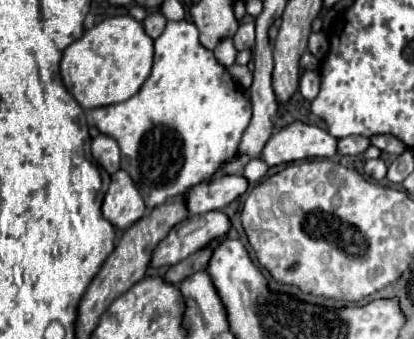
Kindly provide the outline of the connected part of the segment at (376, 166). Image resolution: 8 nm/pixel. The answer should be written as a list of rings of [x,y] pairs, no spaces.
[[[380,157],[378,159],[368,159],[366,165],[364,165],[364,173],[370,175],[372,179],[380,181],[380,179],[386,177],[386,163]]]

